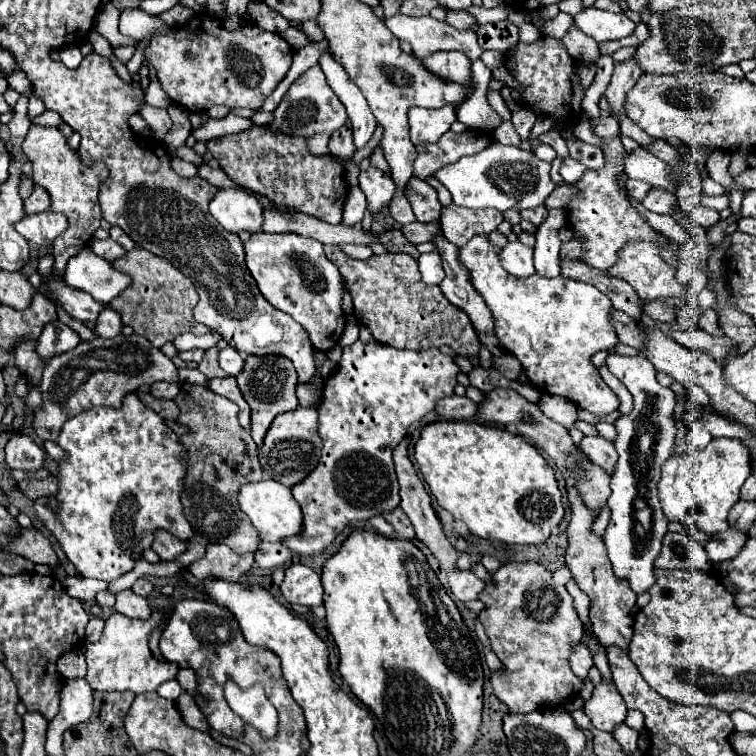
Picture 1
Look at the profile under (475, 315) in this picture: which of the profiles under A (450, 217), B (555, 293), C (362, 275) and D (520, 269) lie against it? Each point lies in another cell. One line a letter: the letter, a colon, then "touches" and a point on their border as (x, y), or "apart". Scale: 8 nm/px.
A: touches (450, 242)
B: touches (483, 300)
C: touches (462, 310)
D: apart

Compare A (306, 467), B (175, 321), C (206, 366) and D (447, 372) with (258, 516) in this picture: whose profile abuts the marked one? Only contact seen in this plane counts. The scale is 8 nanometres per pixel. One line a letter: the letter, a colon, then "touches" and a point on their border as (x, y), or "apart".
A: touches (277, 481)
B: apart
C: apart
D: touches (301, 513)

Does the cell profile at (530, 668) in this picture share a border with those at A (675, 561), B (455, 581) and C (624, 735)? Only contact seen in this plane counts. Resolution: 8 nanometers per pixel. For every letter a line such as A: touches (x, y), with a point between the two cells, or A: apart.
A: apart
B: touches (481, 591)
C: apart

